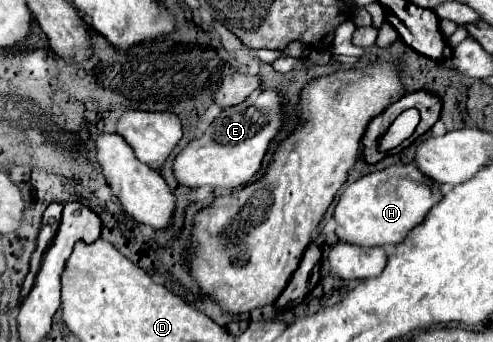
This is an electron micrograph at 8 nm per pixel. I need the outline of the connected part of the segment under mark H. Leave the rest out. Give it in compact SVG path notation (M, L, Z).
M410 164L410 168L390 166L380 172L366 174L344 188L334 208L336 236L356 246L400 244L440 198L440 188L436 188L430 178L422 176L414 164Z

